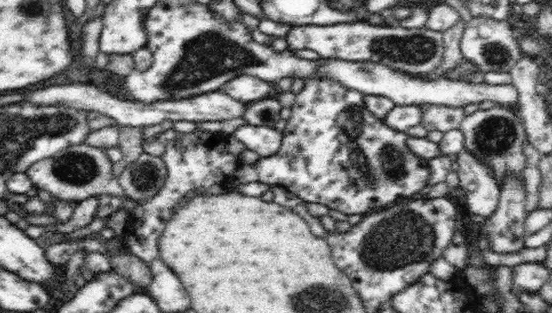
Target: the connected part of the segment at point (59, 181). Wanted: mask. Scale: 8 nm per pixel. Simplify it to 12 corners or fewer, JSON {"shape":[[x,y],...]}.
{"shape":[[81,143],[35,162],[37,189],[78,202],[127,196],[104,150]]}

